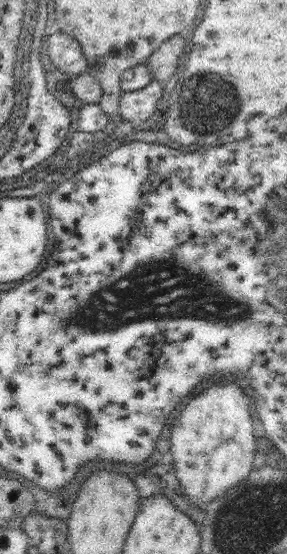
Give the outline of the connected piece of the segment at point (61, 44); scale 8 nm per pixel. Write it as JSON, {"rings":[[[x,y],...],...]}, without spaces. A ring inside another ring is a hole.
{"rings":[[[64,32],[50,34],[46,38],[46,48],[48,48],[48,58],[52,60],[52,64],[66,76],[72,76],[72,80],[80,76],[80,72],[88,66],[88,60],[84,58],[84,52],[78,40],[74,40],[72,36]]]}

